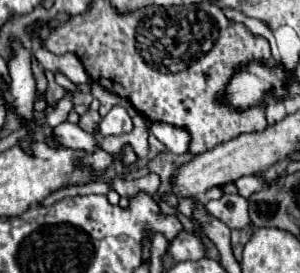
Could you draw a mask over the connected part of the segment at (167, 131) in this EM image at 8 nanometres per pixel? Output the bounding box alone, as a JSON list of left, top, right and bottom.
[151,123,189,155]

